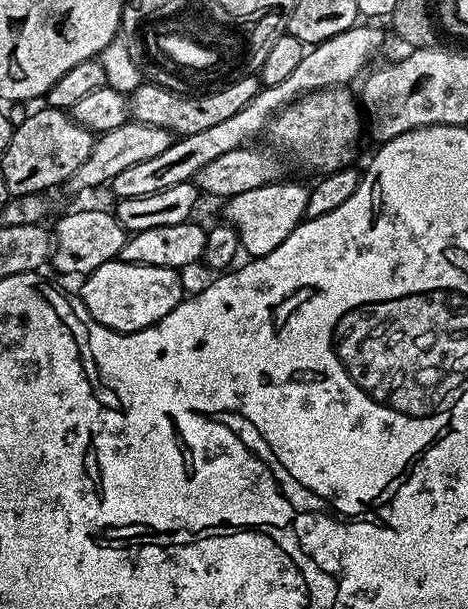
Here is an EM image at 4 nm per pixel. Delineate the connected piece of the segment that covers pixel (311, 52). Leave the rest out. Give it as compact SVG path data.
M358 24L347 32L339 32L339 36L331 36L327 40L308 47L299 60L295 72L282 80L280 84L261 86L257 94L247 104L247 108L239 108L235 116L223 120L223 124L215 124L203 132L195 132L195 136L178 137L160 156L151 160L142 160L140 164L131 164L119 176L115 176L111 183L114 199L134 198L135 196L151 196L151 192L163 192L163 188L175 188L175 184L192 182L195 172L203 168L203 164L218 159L225 152L231 152L240 146L248 146L261 129L272 123L274 114L279 113L284 106L296 102L302 94L312 94L315 90L332 90L344 87L369 62L369 57L376 52L384 40L385 34L376 30L373 24Z

